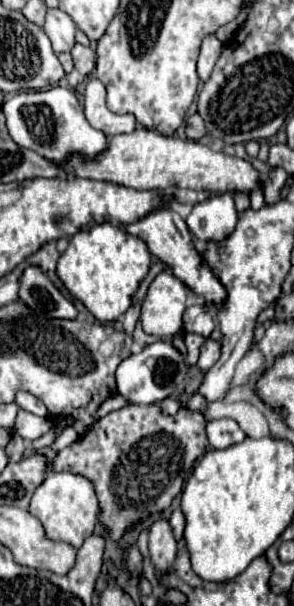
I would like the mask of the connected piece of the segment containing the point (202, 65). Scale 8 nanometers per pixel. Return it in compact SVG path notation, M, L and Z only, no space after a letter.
M205 36L203 44L201 44L201 54L199 54L199 78L203 82L207 82L207 78L211 78L211 70L215 68L215 62L219 60L219 54L223 52L223 42L217 36Z

